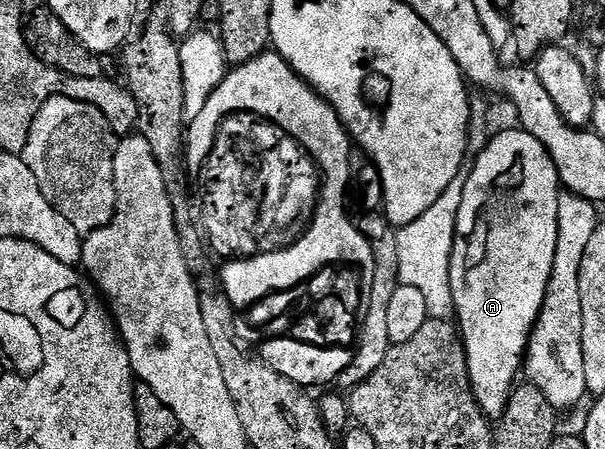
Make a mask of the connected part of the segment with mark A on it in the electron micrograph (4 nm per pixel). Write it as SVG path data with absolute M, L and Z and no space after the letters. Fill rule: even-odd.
M514 128L515 130L503 130L483 151L475 162L475 167L467 174L465 192L461 196L461 208L457 212L457 224L455 225L455 239L453 240L453 252L449 264L449 280L453 292L453 304L455 305L454 317L457 319L457 329L463 339L463 347L467 353L467 367L469 368L469 380L471 391L477 400L477 404L483 409L488 419L497 420L505 412L507 401L511 399L514 380L521 374L527 352L527 343L531 340L531 329L539 318L543 307L543 301L549 288L549 280L553 272L553 256L557 252L557 220L559 219L559 196L561 183L557 176L557 168L545 152L541 140L537 140L528 130Z

